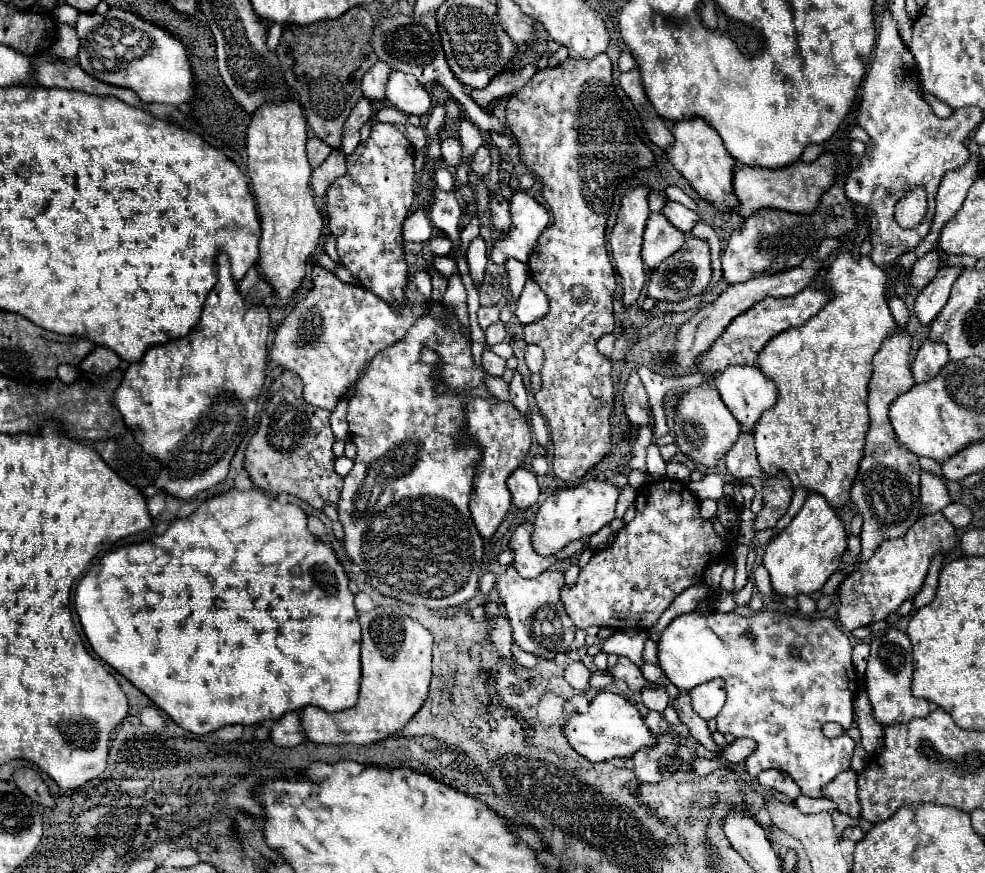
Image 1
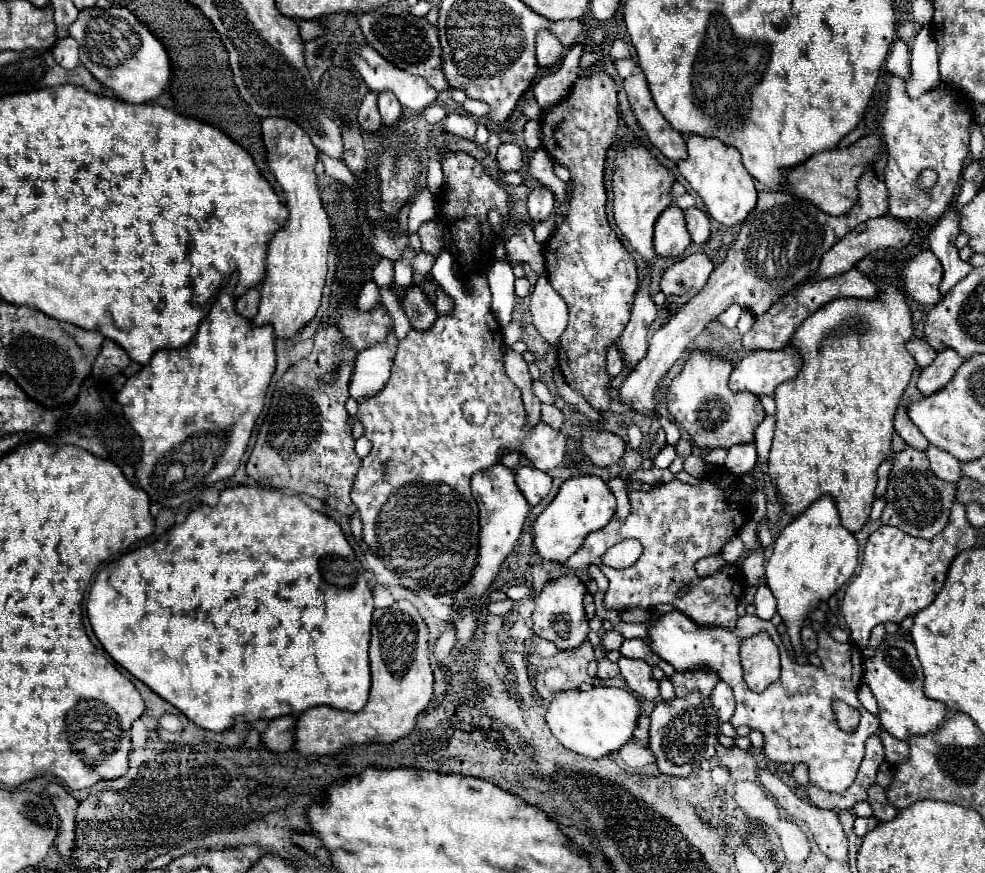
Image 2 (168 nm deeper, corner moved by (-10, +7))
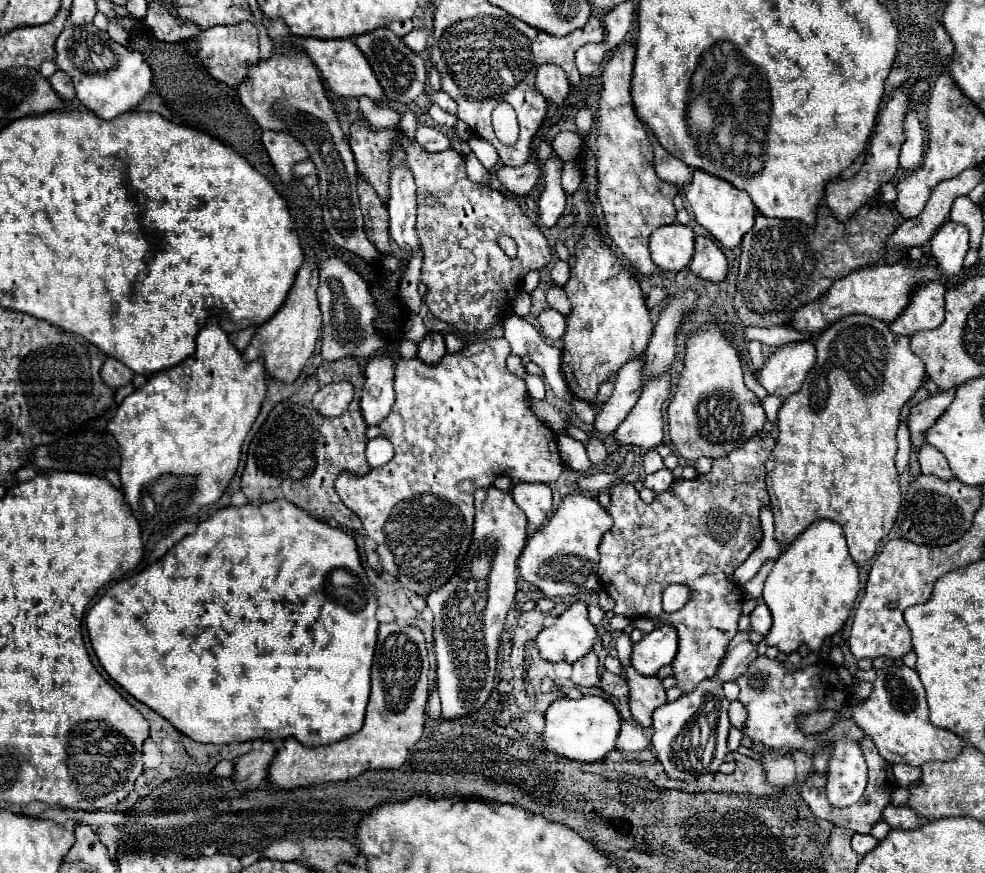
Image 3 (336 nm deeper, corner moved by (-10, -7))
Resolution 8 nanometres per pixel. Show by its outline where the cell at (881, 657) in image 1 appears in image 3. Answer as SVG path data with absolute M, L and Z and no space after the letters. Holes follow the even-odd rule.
M908 667L888 671L878 669L872 695L858 705L846 705L842 713L846 713L846 719L852 719L864 731L864 735L876 743L880 755L892 765L904 763L922 767L930 761L950 761L966 747L958 735L938 729L928 721L928 705L922 681L918 673Z

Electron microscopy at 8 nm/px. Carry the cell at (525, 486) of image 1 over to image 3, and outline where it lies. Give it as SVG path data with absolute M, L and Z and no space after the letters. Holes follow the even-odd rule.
M516 483L512 489L516 505L526 513L528 527L538 529L552 511L552 491L542 483Z

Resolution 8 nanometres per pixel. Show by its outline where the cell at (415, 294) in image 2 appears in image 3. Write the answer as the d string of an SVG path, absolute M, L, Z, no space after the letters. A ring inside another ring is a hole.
M428 333L426 339L418 345L418 357L426 363L436 363L442 355L446 355L444 337L440 333Z

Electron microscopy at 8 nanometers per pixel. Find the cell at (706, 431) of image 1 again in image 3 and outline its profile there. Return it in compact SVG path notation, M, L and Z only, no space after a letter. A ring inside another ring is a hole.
M704 323L696 331L686 337L686 355L684 355L684 369L678 377L676 393L668 405L668 433L670 441L676 447L678 455L686 461L696 461L698 457L724 457L746 443L752 435L762 431L766 421L762 403L758 397L744 385L742 381L742 367L738 359L738 351L726 339L724 331L714 323Z

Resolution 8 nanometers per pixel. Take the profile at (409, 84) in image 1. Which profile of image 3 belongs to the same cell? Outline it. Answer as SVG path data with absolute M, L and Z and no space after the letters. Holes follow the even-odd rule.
M292 39L292 43L296 47L300 47L310 59L312 63L316 63L318 71L322 73L322 79L326 81L326 85L330 87L330 91L334 91L340 97L370 97L372 101L380 103L384 99L382 87L378 85L374 71L370 69L370 65L366 63L366 57L362 55L362 51L356 47L356 43L352 39Z

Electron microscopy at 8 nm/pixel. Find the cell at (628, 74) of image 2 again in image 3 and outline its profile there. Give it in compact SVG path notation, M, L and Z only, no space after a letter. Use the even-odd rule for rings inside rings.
M652 139L652 143L654 143L654 167L656 167L658 177L662 181L674 183L678 187L690 185L694 171L690 167L686 167L678 157L672 157L668 151L664 151L662 145L656 143L656 139Z

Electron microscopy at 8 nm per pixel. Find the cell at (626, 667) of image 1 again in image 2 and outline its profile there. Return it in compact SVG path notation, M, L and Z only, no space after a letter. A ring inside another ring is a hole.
M620 657L618 665L620 665L620 671L622 671L622 677L626 679L628 687L634 693L638 693L638 695L642 695L650 701L654 701L660 695L658 693L658 681L652 679L652 669L646 661Z

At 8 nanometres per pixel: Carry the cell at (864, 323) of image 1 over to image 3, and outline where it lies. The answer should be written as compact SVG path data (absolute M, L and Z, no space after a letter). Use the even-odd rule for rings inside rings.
M850 315L850 317L844 317L836 323L832 323L832 327L822 331L822 335L816 339L816 351L818 351L816 365L810 369L802 389L798 393L790 395L778 411L778 443L776 443L772 455L766 461L766 485L770 497L770 508L774 517L774 537L776 537L778 543L790 545L814 521L830 519L844 529L844 535L846 535L846 541L848 541L848 547L850 547L850 555L858 565L862 565L862 563L866 563L874 557L878 543L892 531L892 527L896 523L896 517L900 513L902 491L900 491L898 469L896 469L896 463L894 463L894 457L896 457L896 429L898 429L898 421L900 421L900 409L906 405L908 399L914 397L914 393L920 387L922 377L926 375L926 371L924 371L922 359L912 353L908 337L890 335L890 329L884 321L876 321L876 319L870 319L866 315Z

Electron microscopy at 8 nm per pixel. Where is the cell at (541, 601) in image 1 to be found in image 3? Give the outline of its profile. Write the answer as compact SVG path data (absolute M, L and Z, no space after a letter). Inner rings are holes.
M584 603L570 605L552 627L542 629L536 645L542 659L550 663L566 661L576 663L588 655L596 641L596 627L588 621L588 611Z

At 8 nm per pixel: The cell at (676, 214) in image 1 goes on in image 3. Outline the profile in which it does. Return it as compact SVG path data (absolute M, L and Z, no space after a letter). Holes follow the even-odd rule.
M696 237L696 251L688 269L700 279L722 283L728 275L728 261L726 261L726 255L712 239Z

